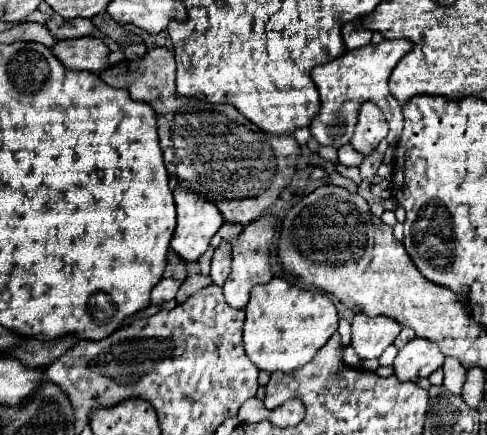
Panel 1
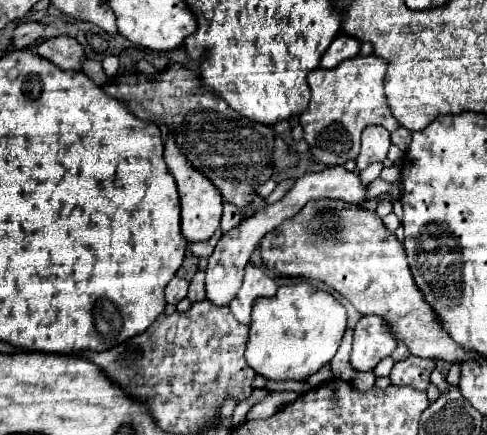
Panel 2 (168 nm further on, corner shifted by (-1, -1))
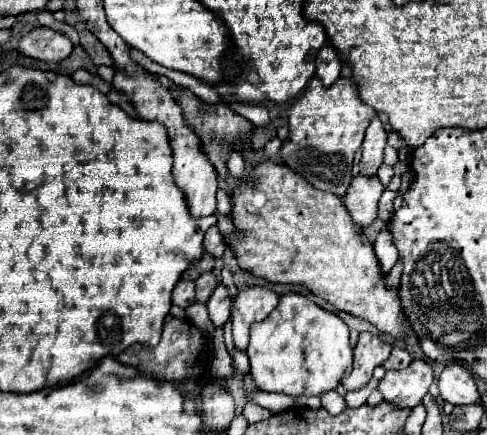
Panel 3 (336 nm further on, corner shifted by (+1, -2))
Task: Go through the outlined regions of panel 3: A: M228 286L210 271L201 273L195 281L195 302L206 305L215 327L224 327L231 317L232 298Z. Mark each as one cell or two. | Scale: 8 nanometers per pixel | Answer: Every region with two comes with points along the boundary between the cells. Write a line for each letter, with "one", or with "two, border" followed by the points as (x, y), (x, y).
A: two, border (218, 279), (211, 289), (205, 304)

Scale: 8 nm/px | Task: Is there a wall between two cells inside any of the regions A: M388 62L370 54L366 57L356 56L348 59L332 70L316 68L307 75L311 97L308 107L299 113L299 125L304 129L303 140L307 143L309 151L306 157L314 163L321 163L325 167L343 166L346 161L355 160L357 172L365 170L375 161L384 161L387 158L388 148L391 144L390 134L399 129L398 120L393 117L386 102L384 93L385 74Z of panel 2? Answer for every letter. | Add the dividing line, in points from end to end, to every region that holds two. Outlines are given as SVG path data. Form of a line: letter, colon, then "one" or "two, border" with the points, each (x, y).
A: two, border (390, 133), (381, 124), (370, 124), (367, 126), (360, 133), (360, 150), (354, 159)

